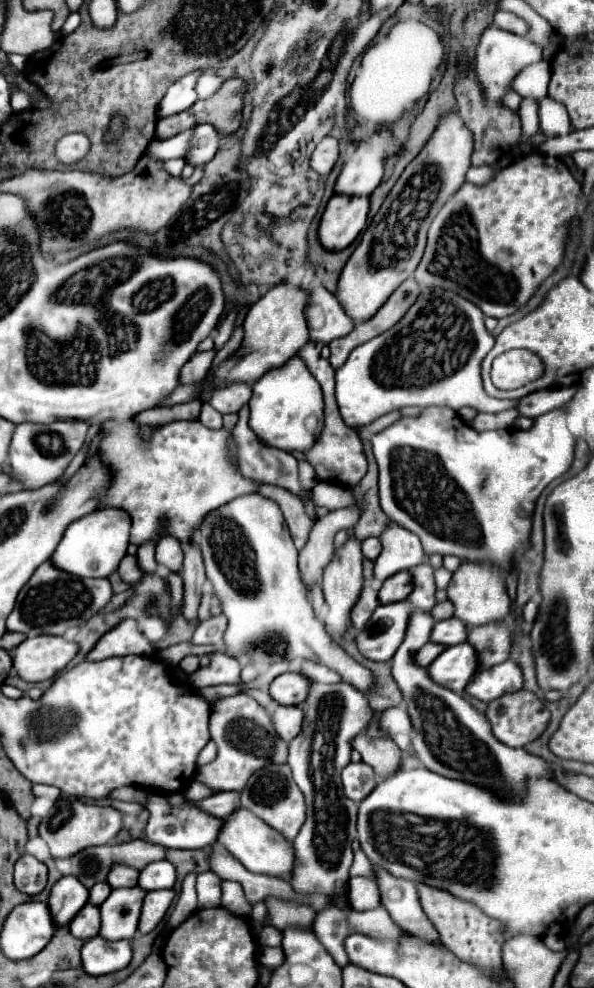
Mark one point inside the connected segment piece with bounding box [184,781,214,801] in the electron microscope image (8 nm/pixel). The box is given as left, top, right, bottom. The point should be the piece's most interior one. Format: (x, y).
(195, 791)

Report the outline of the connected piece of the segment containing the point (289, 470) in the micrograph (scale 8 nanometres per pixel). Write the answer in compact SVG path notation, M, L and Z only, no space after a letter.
M248 407L240 409L240 419L238 419L232 433L234 433L234 439L238 443L238 467L240 467L240 473L244 477L250 477L250 479L260 481L260 483L272 483L272 485L284 487L284 489L288 489L296 495L304 495L304 489L298 481L298 461L296 461L296 457L292 457L288 451L264 445L256 437L256 433L248 425Z

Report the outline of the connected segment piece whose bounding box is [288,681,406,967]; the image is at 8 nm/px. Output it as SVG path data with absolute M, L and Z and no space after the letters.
M344 681L336 685L310 683L310 693L306 701L302 701L300 709L304 711L304 723L298 737L290 741L288 765L296 785L306 797L308 811L302 829L294 839L296 867L290 885L298 893L326 893L330 897L330 907L316 915L314 935L334 961L344 967L348 963L348 955L342 943L348 935L362 933L374 939L406 935L406 931L392 921L384 907L362 915L346 905L346 881L352 865L352 841L356 839L358 807L344 795L340 773L350 763L350 741L354 741L354 737L368 727L374 711L370 709L366 697Z

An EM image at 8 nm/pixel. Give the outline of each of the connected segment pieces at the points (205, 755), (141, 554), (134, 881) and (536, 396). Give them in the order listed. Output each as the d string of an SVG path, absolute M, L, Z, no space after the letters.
M210 740L207 745L202 749L197 758L197 766L201 767L212 762L217 755L217 747L215 743Z
M146 541L146 545L138 547L138 565L142 567L144 573L156 573L156 559L154 559L154 549L158 541Z
M114 865L114 869L108 875L108 885L112 889L120 889L120 887L134 887L138 885L138 871L126 865Z
M558 387L558 389L544 389L544 391L536 391L532 395L526 395L524 399L518 401L518 413L524 417L538 417L544 415L552 409L562 407L564 403L568 403L568 399L574 395L572 387Z

